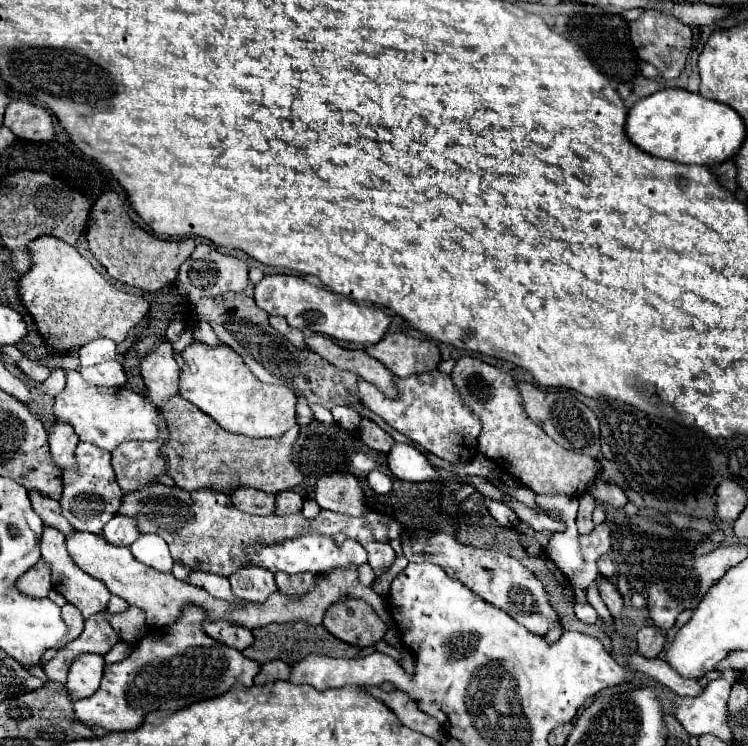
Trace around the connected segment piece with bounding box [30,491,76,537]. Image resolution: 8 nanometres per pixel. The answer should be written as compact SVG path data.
M30 491L30 501L32 501L32 507L34 507L34 511L38 513L38 517L42 519L44 525L58 529L60 533L64 533L64 537L70 537L72 533L76 533L76 529L62 515L58 501L52 501L52 499L40 495L38 491Z

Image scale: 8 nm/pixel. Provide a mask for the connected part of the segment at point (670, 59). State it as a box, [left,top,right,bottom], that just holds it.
[630,9,692,79]

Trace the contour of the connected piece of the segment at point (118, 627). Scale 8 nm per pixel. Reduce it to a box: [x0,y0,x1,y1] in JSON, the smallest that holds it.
[108,607,144,645]

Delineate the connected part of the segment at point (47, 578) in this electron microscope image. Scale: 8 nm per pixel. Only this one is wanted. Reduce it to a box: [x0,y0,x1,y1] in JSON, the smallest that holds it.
[16,559,52,599]

